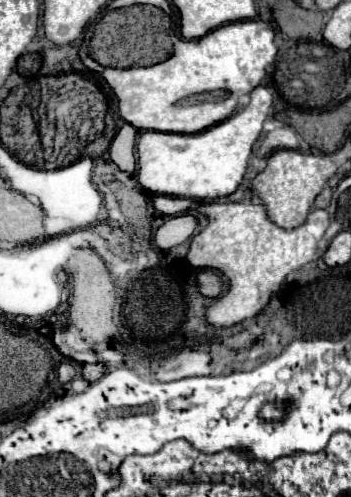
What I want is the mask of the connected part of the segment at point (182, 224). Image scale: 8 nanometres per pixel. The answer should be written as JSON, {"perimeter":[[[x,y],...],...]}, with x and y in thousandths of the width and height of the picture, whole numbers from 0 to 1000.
{"perimeter":[[[504,433],[504,437],[476,437],[470,453],[459,453],[442,469],[442,493],[459,501],[459,505],[481,505],[504,493],[516,493],[521,485],[533,485],[550,465],[561,461],[567,445],[556,433]]]}

